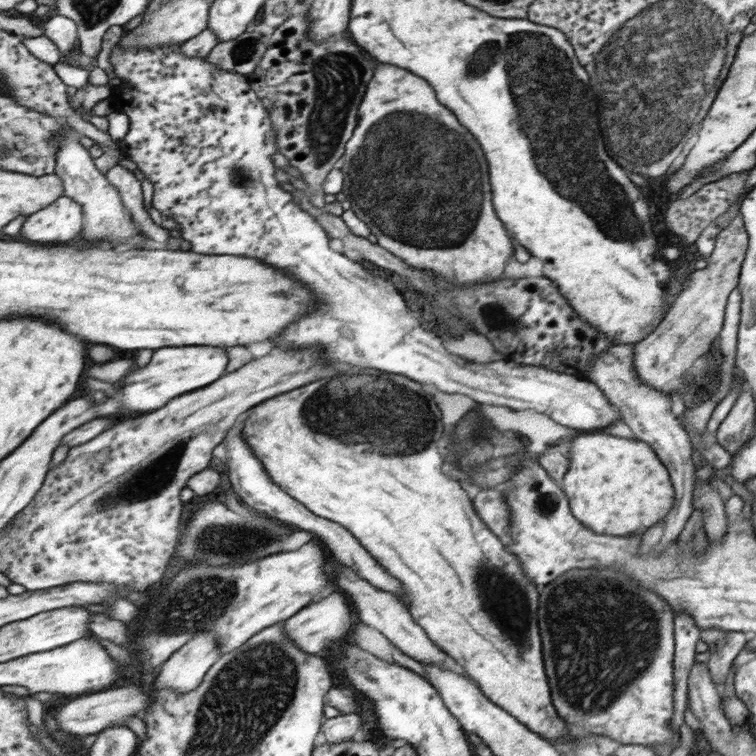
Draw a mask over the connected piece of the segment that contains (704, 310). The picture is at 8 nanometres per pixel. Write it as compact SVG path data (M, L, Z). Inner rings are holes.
M739 210L716 237L712 254L706 258L708 265L691 270L684 281L684 290L674 300L666 319L654 332L636 343L635 368L650 388L668 390L679 382L700 356L708 354L711 344L722 330L728 297L739 286L749 246L750 233Z

